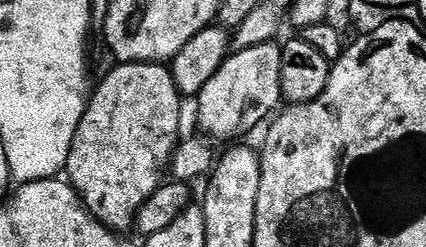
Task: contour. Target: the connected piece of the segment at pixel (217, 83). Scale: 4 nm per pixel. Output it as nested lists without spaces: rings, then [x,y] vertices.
[[[271,41],[228,55],[218,69],[218,73],[214,73],[210,81],[206,81],[205,87],[198,94],[202,130],[209,131],[220,139],[228,139],[231,135],[240,135],[243,131],[258,126],[264,118],[267,120],[281,106],[282,53],[280,49],[279,42]]]

